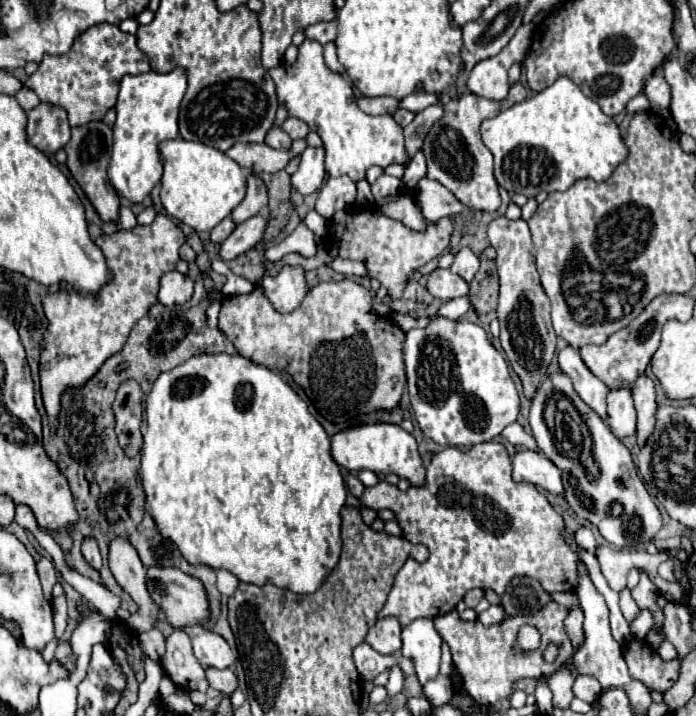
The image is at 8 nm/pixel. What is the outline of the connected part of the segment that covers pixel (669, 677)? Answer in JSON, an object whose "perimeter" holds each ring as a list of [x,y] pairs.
{"perimeter":[[[630,639],[624,645],[624,659],[632,679],[640,679],[648,689],[660,693],[670,689],[680,675],[680,659],[664,661],[646,641]]]}

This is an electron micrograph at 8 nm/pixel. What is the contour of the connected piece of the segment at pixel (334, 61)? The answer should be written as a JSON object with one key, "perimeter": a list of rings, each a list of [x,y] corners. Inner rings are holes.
{"perimeter":[[[326,43],[326,45],[324,45],[324,59],[326,59],[326,65],[328,65],[332,71],[344,73],[344,69],[342,69],[338,57],[336,57],[336,45],[334,45],[334,43]]]}

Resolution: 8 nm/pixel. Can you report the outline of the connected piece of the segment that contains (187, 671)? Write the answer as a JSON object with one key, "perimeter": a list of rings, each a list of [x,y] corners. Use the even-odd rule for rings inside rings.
{"perimeter":[[[174,629],[166,637],[166,653],[162,657],[164,673],[176,683],[182,691],[206,691],[208,681],[204,677],[204,669],[194,657],[190,637],[184,629]]]}

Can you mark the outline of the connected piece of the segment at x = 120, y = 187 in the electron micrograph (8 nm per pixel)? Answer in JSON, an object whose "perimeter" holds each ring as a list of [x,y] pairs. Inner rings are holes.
{"perimeter":[[[174,67],[168,73],[158,73],[152,69],[142,75],[124,75],[120,81],[108,179],[118,195],[124,195],[132,203],[144,201],[162,177],[158,143],[178,137],[178,109],[186,93],[186,83],[184,67]]]}

